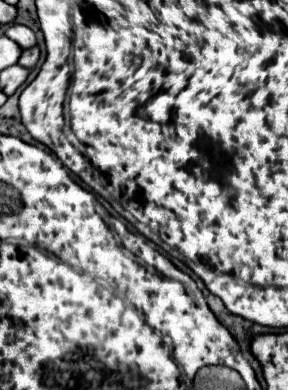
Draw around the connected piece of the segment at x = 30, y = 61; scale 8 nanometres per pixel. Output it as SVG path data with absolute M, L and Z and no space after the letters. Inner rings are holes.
M32 46L32 48L28 48L28 50L22 52L18 64L26 66L26 68L34 68L36 62L38 62L38 58L40 58L40 48L38 46Z

